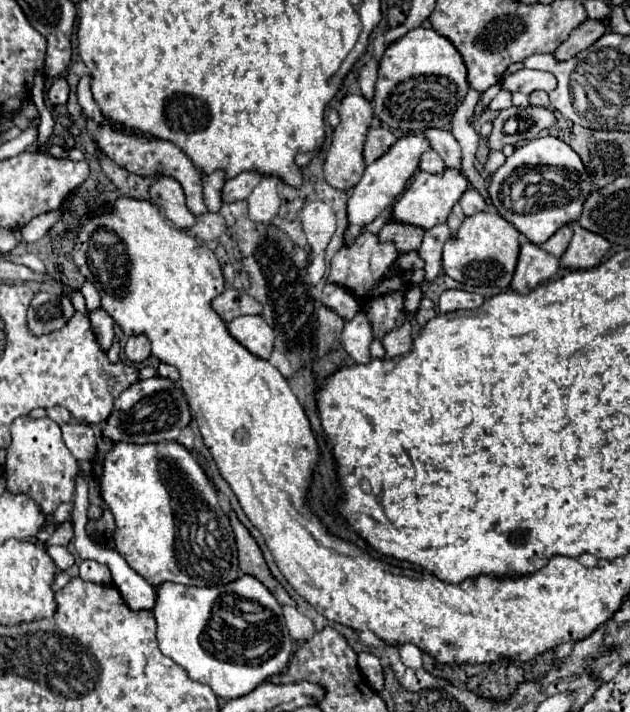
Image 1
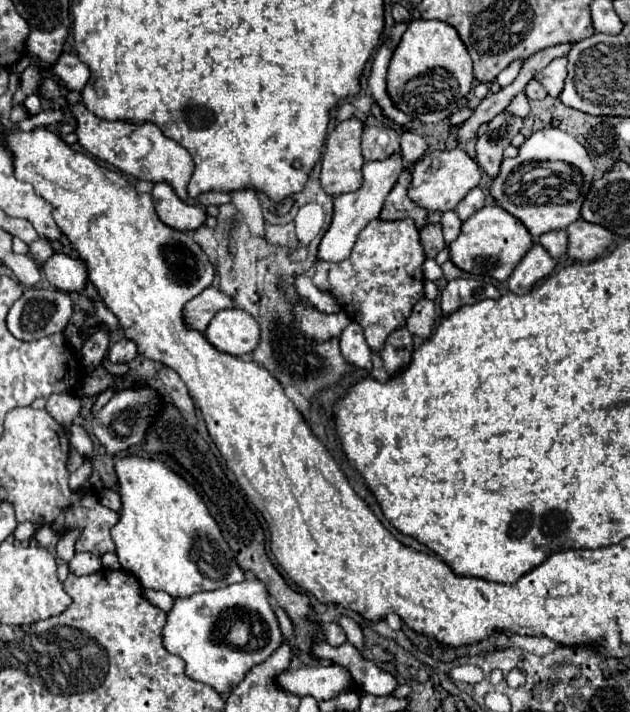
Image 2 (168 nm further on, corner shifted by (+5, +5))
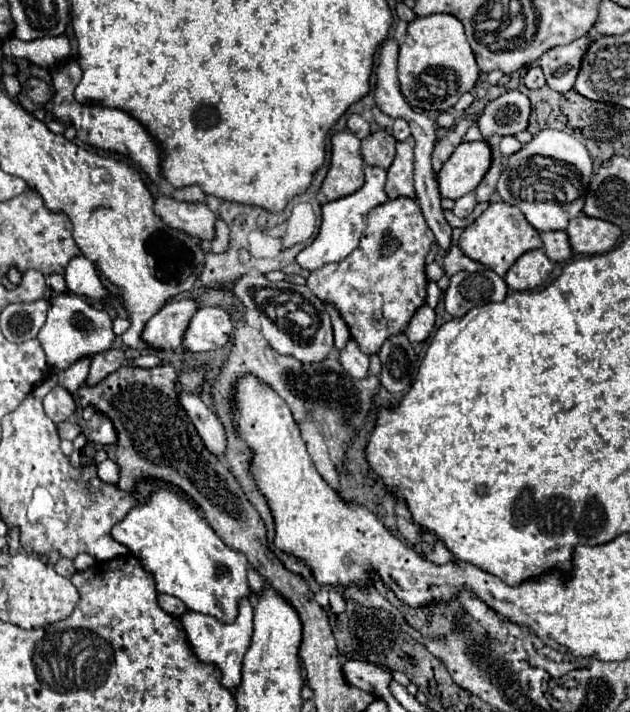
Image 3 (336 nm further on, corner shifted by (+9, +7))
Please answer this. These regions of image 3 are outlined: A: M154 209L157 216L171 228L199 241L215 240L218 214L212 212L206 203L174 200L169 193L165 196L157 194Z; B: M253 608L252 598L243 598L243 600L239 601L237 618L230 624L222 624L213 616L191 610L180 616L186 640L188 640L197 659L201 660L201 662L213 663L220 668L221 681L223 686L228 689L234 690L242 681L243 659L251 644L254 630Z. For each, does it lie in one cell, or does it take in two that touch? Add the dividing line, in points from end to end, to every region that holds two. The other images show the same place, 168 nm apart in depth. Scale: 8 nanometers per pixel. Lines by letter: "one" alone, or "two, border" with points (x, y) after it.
A: one
B: one

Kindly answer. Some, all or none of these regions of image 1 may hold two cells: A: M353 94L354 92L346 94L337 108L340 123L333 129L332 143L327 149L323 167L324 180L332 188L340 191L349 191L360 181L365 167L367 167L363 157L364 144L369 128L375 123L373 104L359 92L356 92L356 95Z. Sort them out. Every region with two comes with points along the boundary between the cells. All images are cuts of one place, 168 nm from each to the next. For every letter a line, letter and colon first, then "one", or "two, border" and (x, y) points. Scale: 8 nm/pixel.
A: one

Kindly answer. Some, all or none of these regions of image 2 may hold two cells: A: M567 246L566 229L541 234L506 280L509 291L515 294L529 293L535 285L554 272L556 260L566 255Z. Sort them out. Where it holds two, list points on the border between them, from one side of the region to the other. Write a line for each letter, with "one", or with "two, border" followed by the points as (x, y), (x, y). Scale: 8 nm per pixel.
A: two, border (536, 240), (546, 251), (556, 259)

